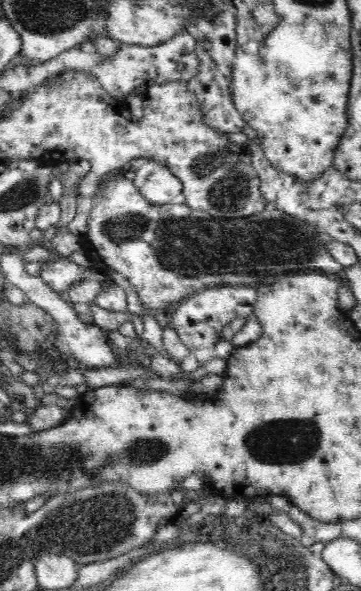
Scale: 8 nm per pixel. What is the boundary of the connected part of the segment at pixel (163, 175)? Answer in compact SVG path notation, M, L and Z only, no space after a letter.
M146 157L131 159L124 173L131 176L138 191L155 206L172 203L172 199L183 191L183 183L177 175Z

